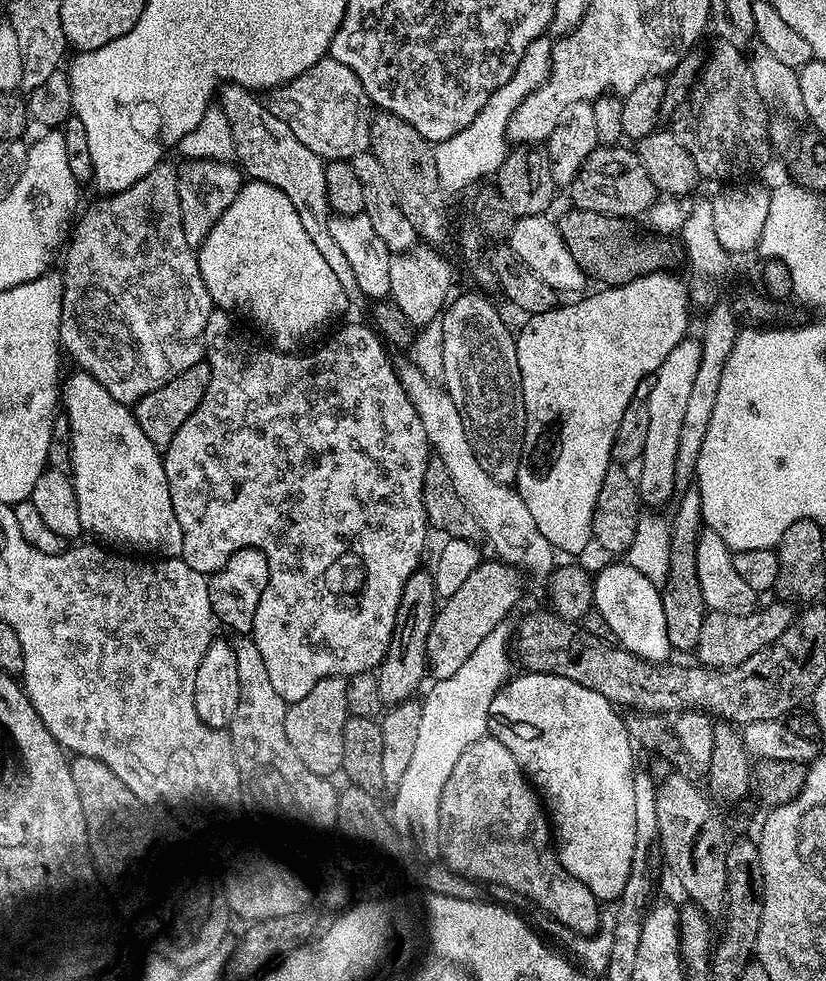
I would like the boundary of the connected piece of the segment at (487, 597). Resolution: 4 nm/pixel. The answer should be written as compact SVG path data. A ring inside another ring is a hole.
M495 558L485 559L468 575L466 582L439 605L430 635L426 638L428 676L433 681L450 678L470 654L485 647L484 639L507 618L524 592L525 573Z

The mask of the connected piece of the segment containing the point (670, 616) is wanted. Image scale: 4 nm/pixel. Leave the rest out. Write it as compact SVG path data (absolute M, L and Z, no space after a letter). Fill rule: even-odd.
M690 486L682 496L674 518L668 579L662 586L663 609L666 613L667 634L673 649L693 651L701 633L706 605L698 584L697 540L704 529L700 489Z

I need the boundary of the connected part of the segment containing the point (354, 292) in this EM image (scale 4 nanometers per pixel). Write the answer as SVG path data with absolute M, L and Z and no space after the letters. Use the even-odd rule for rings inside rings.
M225 83L218 92L219 107L223 108L226 118L230 118L230 134L234 134L236 147L234 156L243 175L278 186L278 190L282 190L282 194L290 198L294 210L298 210L298 218L302 218L302 227L305 228L306 234L310 234L314 246L318 246L322 258L330 265L330 270L334 270L338 282L342 282L342 290L346 290L349 301L359 301L361 294L358 281L354 278L354 269L350 267L350 261L346 259L342 246L338 246L338 242L334 242L334 237L330 234L325 161L321 160L318 154L314 154L314 150L302 146L302 142L294 138L290 126L286 126L282 118L274 118L267 103L256 96L259 95L255 91L240 84Z

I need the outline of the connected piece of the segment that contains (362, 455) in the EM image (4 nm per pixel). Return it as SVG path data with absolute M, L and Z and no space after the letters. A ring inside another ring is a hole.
M213 310L210 318L206 318L204 351L210 366L210 386L206 386L206 394L198 410L194 410L194 414L182 422L178 434L174 434L174 442L163 449L162 459L166 482L170 486L170 502L174 502L174 514L178 518L178 526L182 526L179 559L184 560L190 570L205 574L217 572L230 554L240 548L261 548L266 554L268 585L266 590L262 590L258 610L252 619L250 638L258 646L262 662L266 662L266 671L270 673L270 682L278 698L289 705L306 698L306 694L310 694L310 690L314 690L322 678L347 678L359 672L370 672L379 668L382 658L386 658L386 650L394 634L398 604L402 602L402 586L406 586L406 578L410 578L410 574L421 567L424 543L430 534L422 494L430 445L422 418L418 418L418 410L414 410L402 382L396 376L396 368L388 357L389 349L385 341L367 323L348 324L338 329L317 352L304 356L294 352L277 352L271 346L259 348L236 333L232 320L229 313L219 310Z

